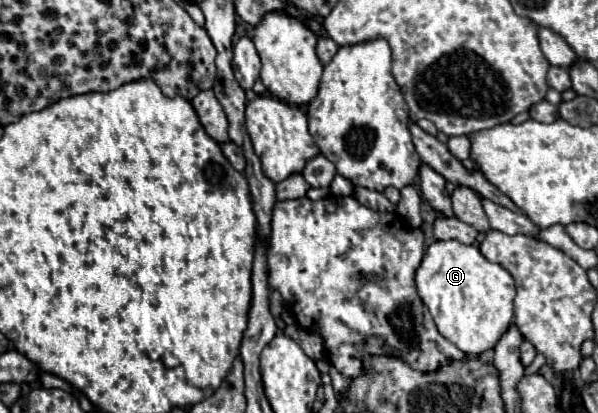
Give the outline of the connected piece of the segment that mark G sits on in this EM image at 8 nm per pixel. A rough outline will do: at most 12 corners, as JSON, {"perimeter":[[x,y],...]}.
{"perimeter":[[435,241],[415,275],[467,355],[513,323],[515,283],[479,247]]}

